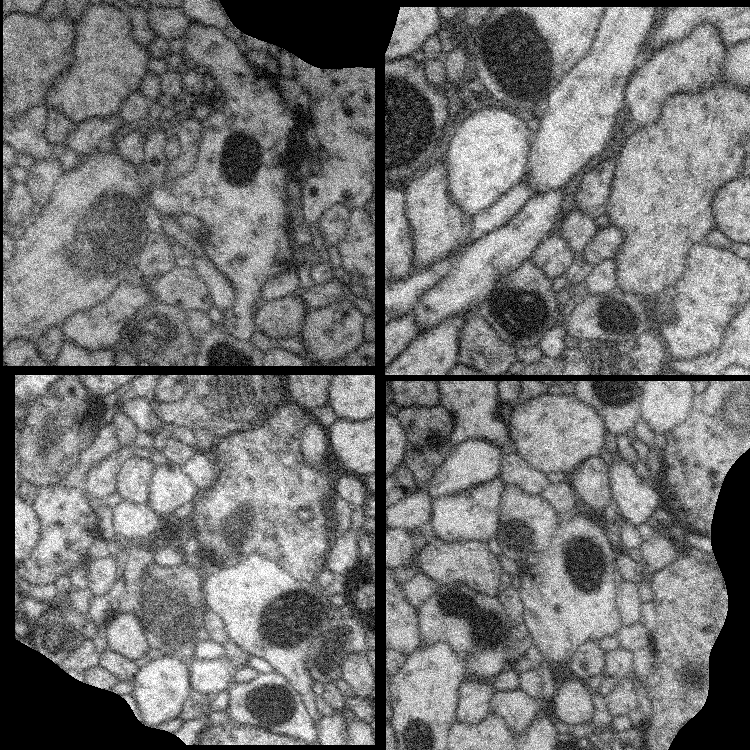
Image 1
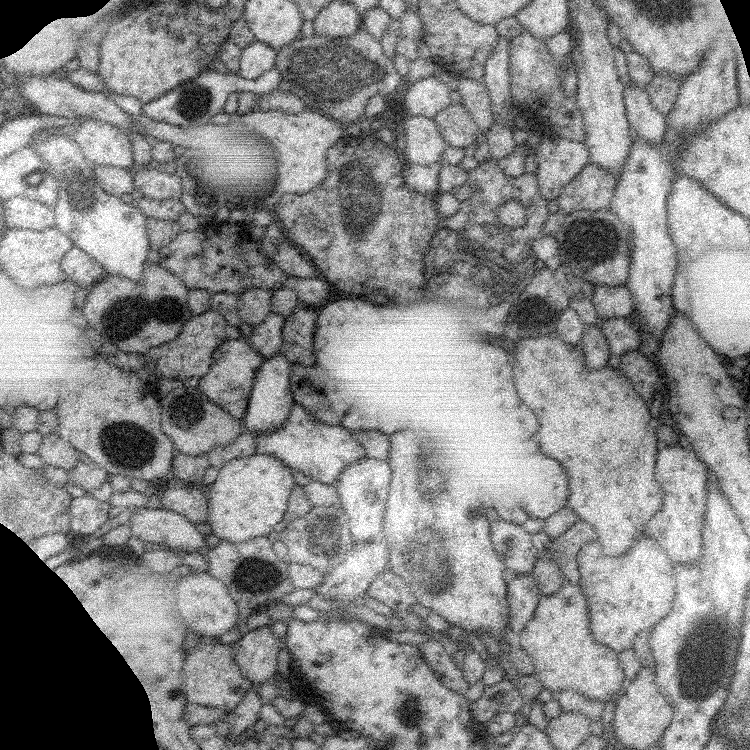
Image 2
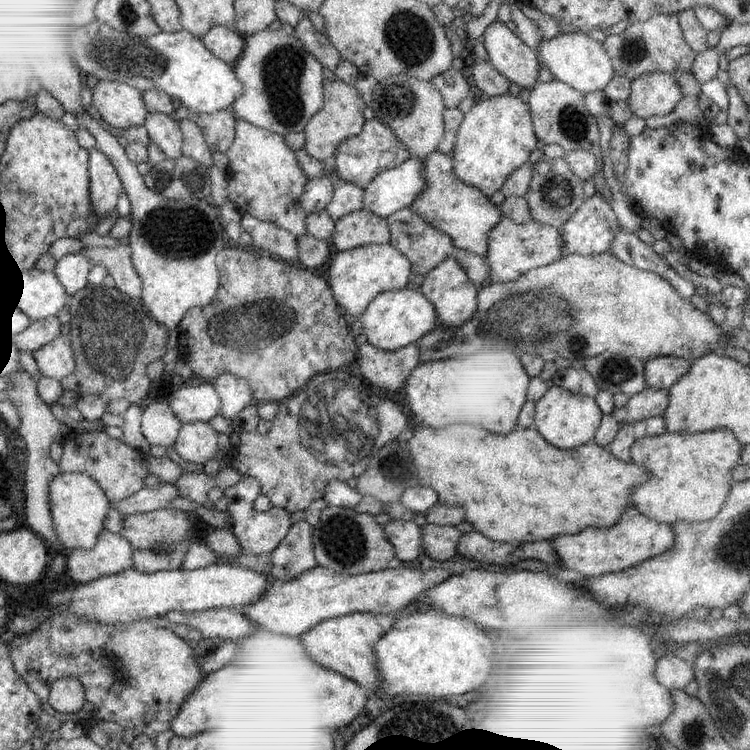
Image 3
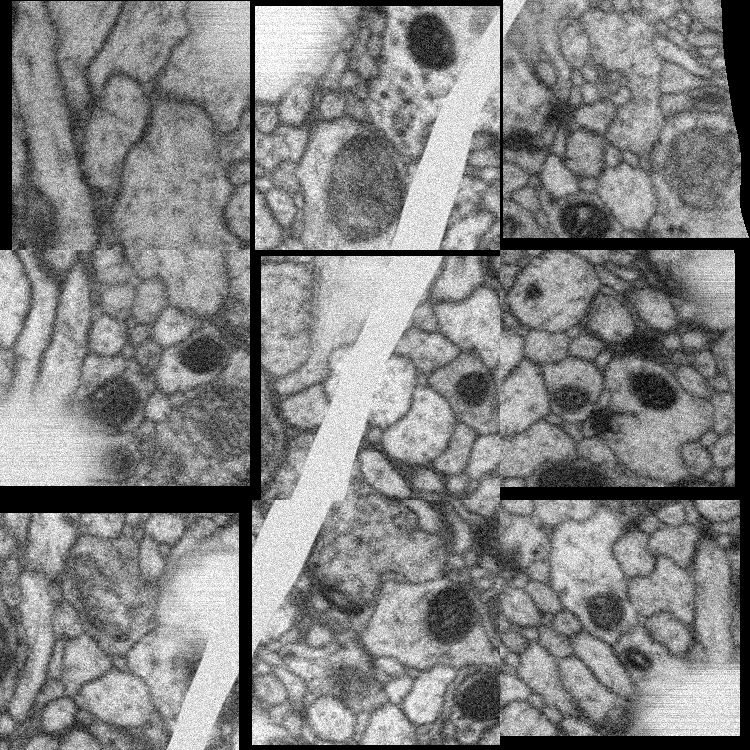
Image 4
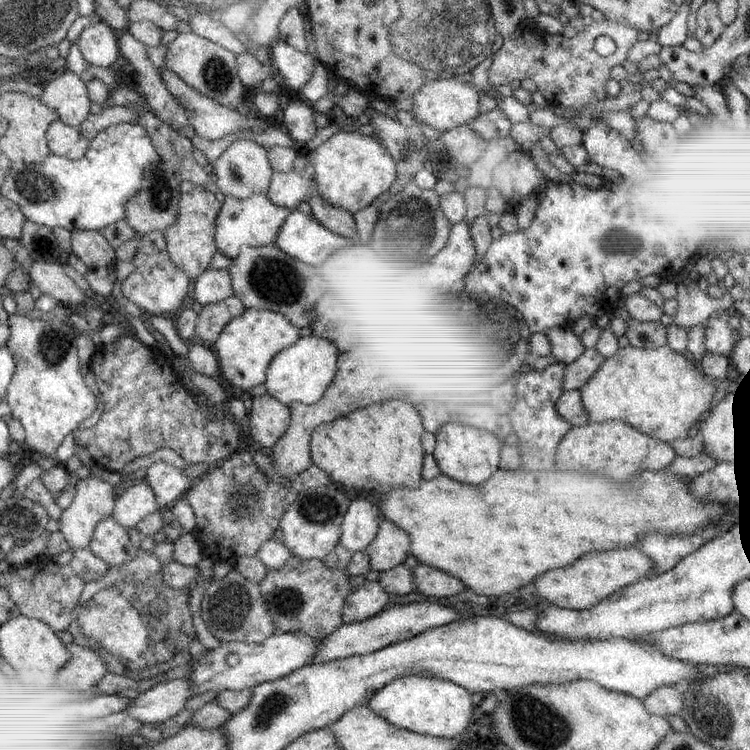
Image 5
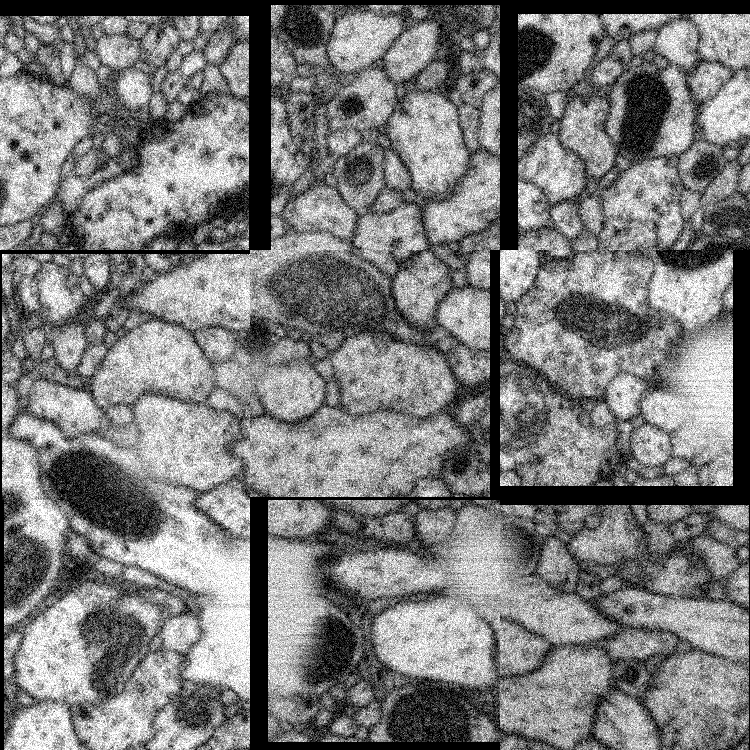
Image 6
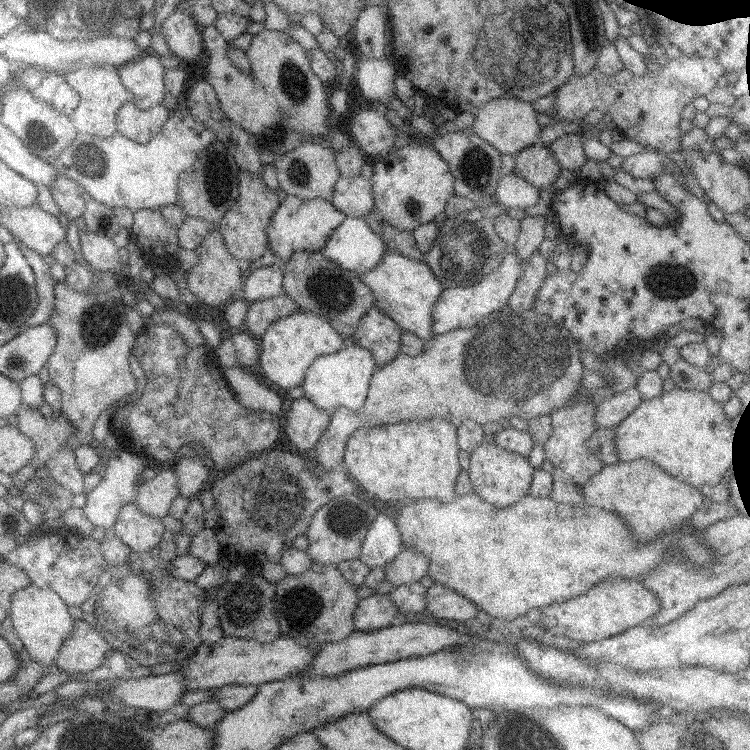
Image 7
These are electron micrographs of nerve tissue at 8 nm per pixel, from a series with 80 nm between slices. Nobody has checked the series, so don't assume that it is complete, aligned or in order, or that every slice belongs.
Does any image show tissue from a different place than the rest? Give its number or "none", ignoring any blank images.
none

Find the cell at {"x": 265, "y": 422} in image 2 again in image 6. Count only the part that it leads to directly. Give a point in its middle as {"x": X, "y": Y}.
{"x": 529, "y": 208}

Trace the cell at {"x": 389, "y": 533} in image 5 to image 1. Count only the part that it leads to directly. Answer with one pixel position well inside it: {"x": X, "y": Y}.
{"x": 603, "y": 246}

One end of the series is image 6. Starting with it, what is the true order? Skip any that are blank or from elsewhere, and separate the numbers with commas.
6, 3, 2, 1, 4, 7, 5

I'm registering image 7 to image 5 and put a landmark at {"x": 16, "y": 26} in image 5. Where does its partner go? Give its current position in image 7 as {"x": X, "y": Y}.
{"x": 97, "y": 2}

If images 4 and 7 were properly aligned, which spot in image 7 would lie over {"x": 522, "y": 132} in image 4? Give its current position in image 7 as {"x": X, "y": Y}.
{"x": 568, "y": 223}

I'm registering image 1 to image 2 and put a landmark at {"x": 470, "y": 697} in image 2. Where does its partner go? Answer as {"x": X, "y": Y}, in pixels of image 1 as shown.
{"x": 192, "y": 120}

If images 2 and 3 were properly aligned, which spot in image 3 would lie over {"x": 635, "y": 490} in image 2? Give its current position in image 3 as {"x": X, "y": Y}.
{"x": 600, "y": 508}

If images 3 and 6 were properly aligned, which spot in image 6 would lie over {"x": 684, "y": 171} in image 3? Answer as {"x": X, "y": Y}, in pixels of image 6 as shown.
{"x": 211, "y": 149}

